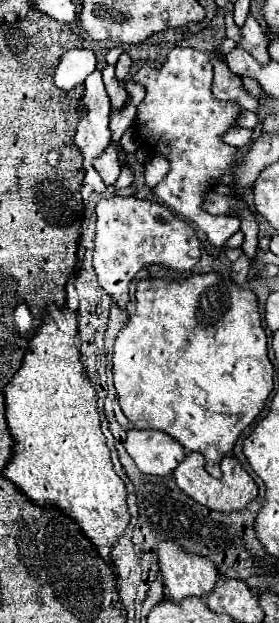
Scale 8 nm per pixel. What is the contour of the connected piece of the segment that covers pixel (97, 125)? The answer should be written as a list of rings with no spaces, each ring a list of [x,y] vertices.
[[[97,68],[93,74],[87,76],[85,80],[85,96],[83,96],[83,110],[85,114],[81,116],[77,124],[77,134],[75,134],[75,144],[83,152],[83,166],[85,166],[85,176],[83,184],[88,184],[93,188],[93,192],[101,194],[107,190],[103,184],[101,176],[93,168],[93,160],[101,154],[111,140],[109,134],[109,96],[101,80],[101,70]]]

